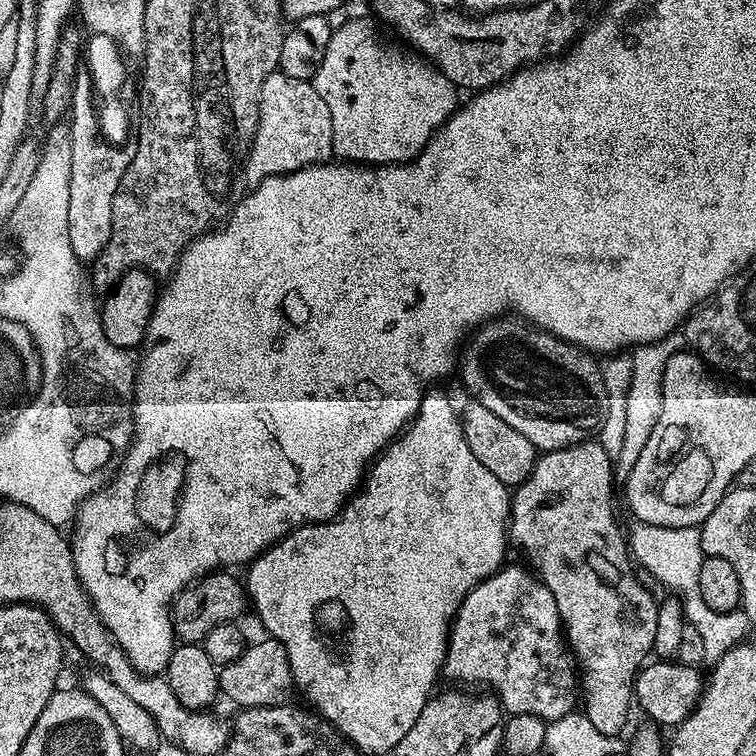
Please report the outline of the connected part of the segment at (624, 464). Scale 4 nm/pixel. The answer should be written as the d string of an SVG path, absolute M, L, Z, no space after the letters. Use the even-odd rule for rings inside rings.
M677 330L652 344L642 344L631 349L634 382L630 382L630 394L626 402L626 442L622 442L622 454L618 457L621 473L627 474L634 462L638 462L638 454L642 454L642 446L646 446L650 438L650 430L654 430L662 414L662 374L666 370L666 362L670 362L672 355L681 351L685 344L683 331Z

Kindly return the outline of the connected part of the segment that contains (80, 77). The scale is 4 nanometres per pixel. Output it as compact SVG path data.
M82 66L76 71L74 94L68 111L68 137L70 154L70 199L67 206L67 230L74 254L81 262L95 260L112 233L113 200L118 184L132 161L133 151L127 145L102 142L96 97L89 70Z

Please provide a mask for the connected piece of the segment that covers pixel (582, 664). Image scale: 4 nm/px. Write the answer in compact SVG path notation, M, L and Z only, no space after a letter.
M589 438L553 452L537 455L534 470L530 470L526 482L515 485L510 496L510 540L513 545L517 544L518 547L524 548L524 556L529 560L527 563L534 569L535 575L544 581L544 584L550 590L550 594L554 594L554 602L558 606L558 614L560 615L560 623L564 630L567 647L574 653L575 663L582 673L582 711L584 715L590 718L594 730L599 730L601 734L616 738L628 724L628 711L634 708L636 674L645 661L649 659L652 652L654 630L657 629L659 603L655 599L652 601L651 594L640 585L639 578L632 573L634 564L630 559L630 549L626 543L625 533L623 531L620 533L620 528L616 525L615 518L612 517L612 468L614 472L614 457L606 454L606 450L602 450L600 441L596 438Z

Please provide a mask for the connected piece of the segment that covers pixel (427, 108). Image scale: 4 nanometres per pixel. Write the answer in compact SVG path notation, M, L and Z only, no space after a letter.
M348 20L344 25L337 27L330 38L330 46L326 46L326 58L322 58L322 66L318 66L314 83L318 94L322 94L322 102L326 102L326 107L330 110L330 122L332 123L332 155L344 162L353 164L363 164L365 166L379 166L381 164L405 164L407 160L415 160L423 152L428 140L441 126L452 117L452 113L458 107L458 89L456 85L450 83L435 67L427 63L419 64L416 60L411 60L408 56L399 56L396 52L391 52L388 48L383 48L376 41L376 36L372 33L372 28L368 24L363 24L360 20Z

